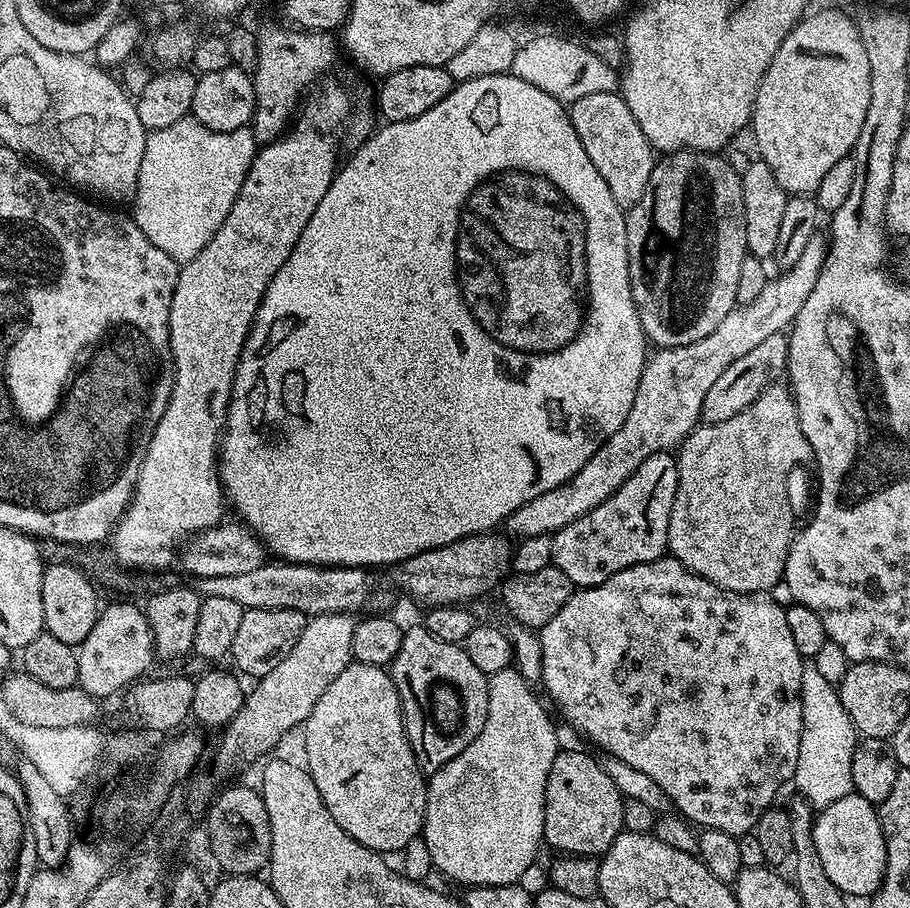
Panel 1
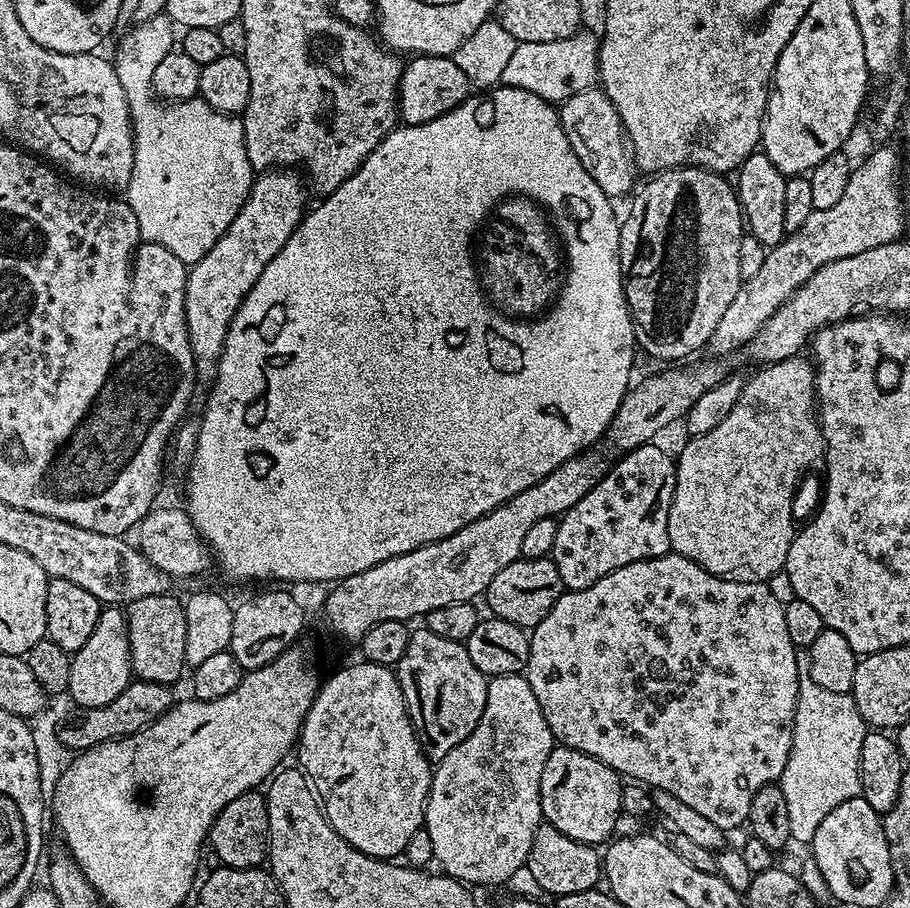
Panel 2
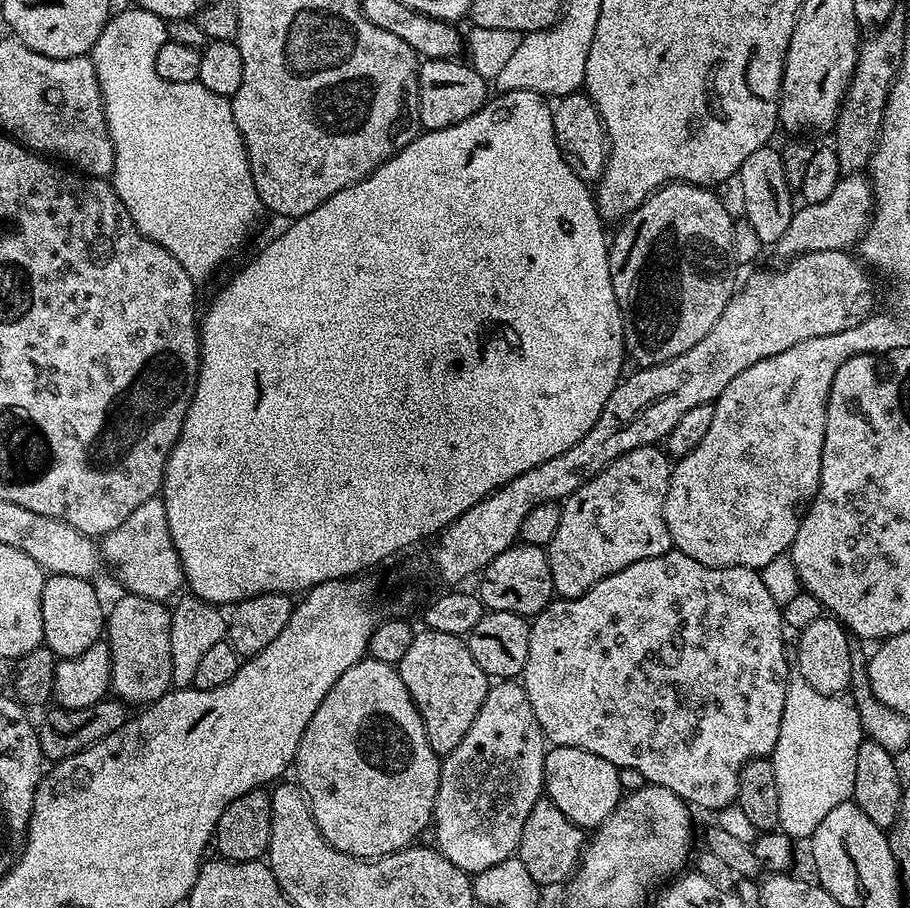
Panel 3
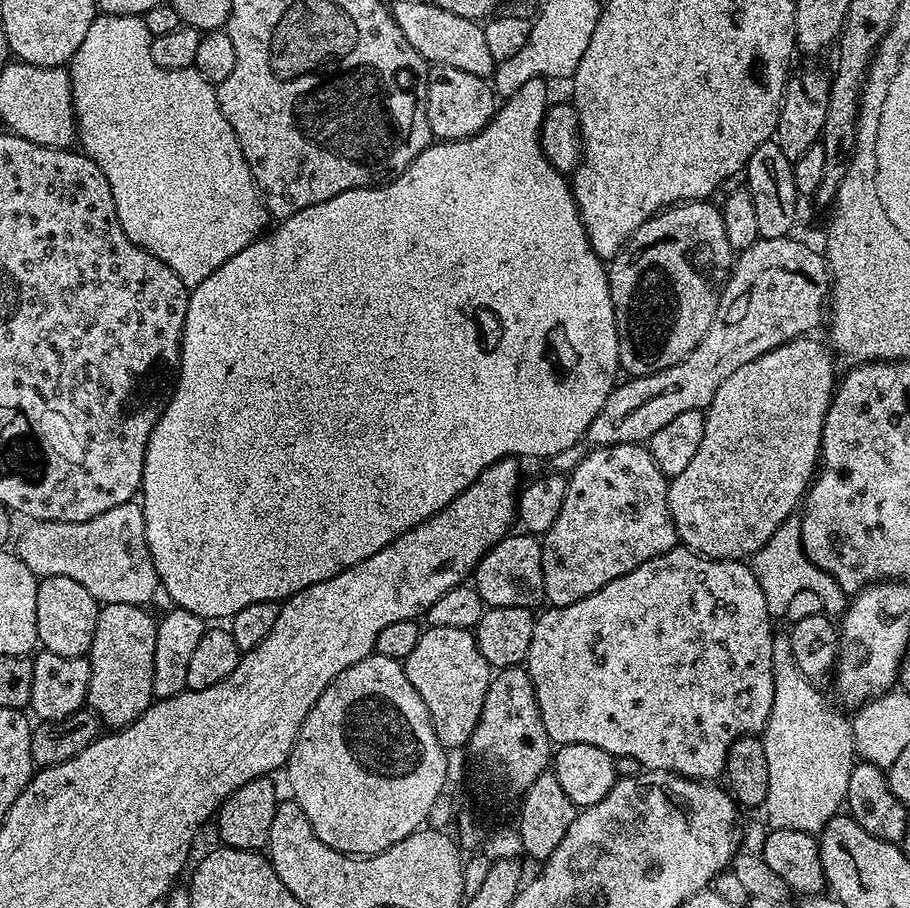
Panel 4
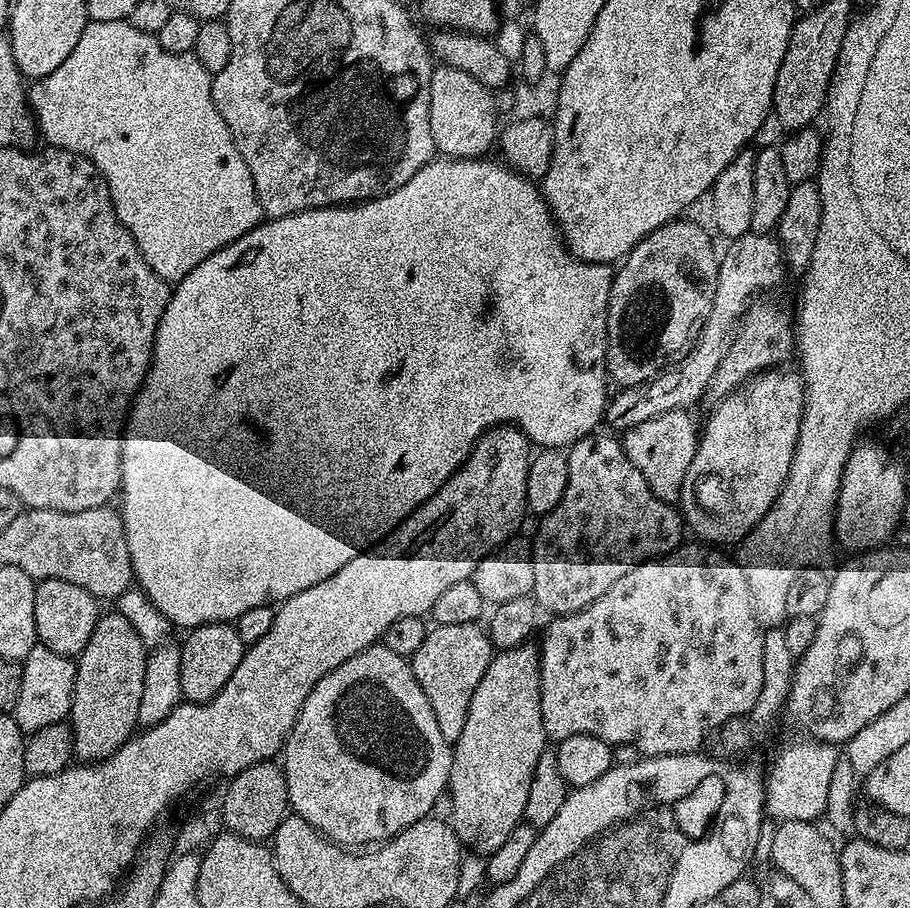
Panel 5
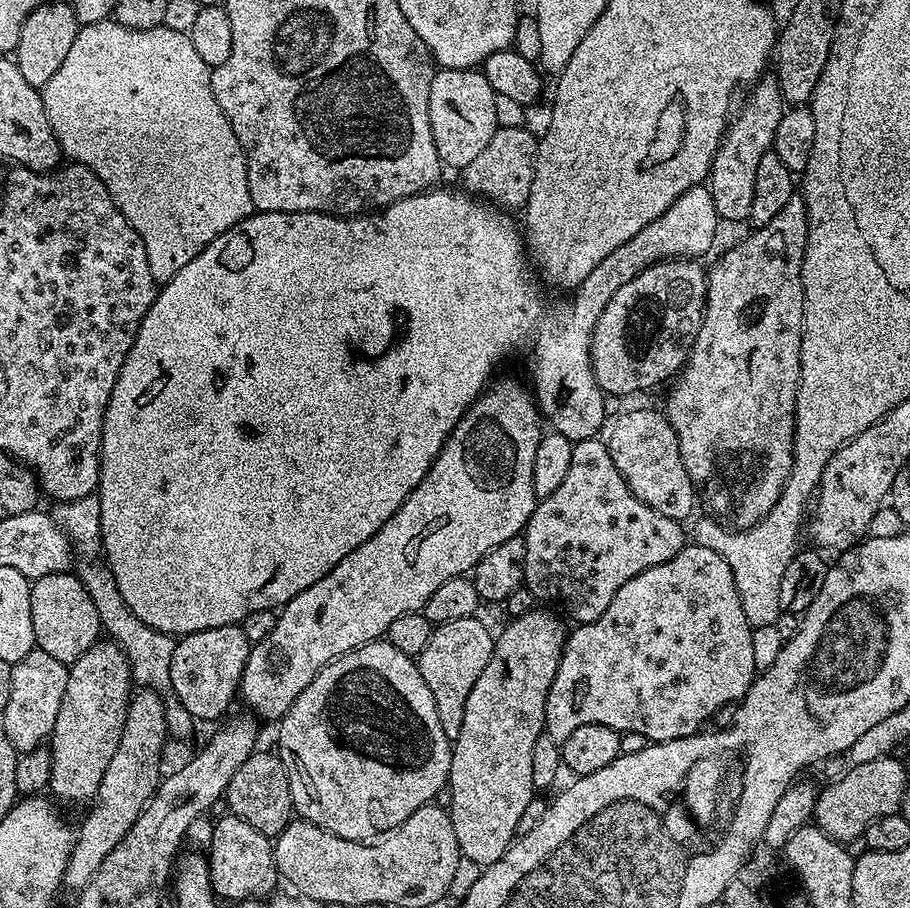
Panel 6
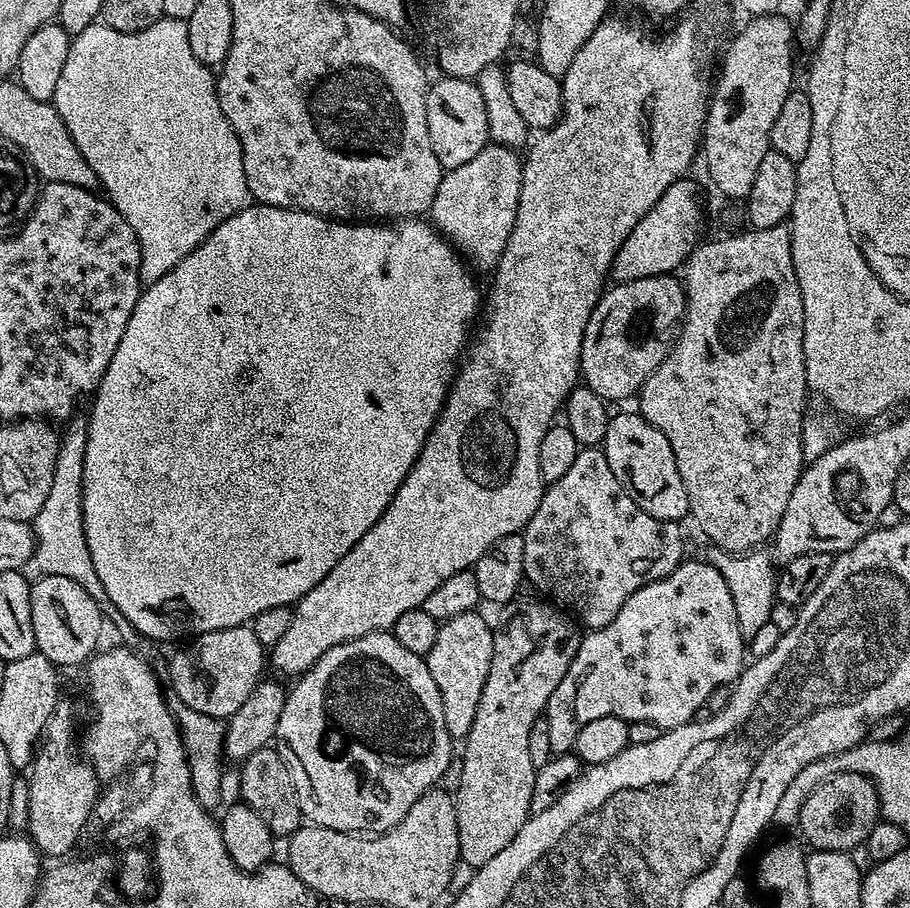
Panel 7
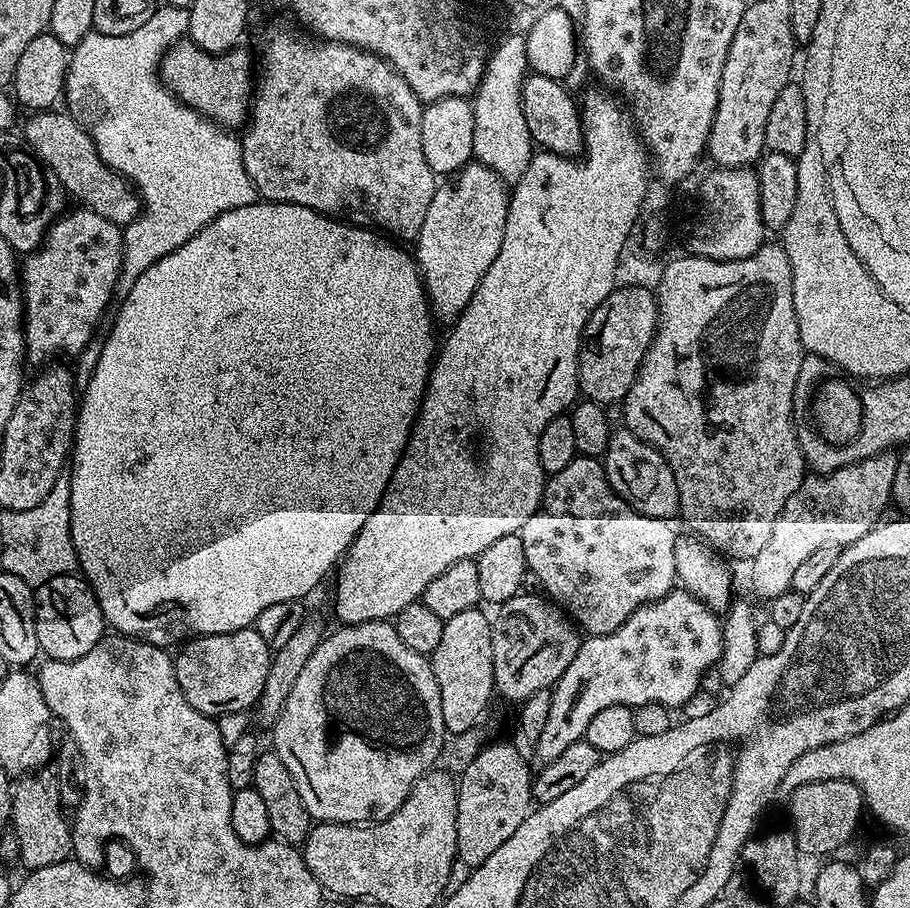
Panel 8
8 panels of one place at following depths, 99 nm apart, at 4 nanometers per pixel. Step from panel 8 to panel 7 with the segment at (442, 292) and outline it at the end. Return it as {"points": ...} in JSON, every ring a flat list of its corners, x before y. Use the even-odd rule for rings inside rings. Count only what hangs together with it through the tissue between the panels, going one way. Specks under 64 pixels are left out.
{"points":[[490,142,470,162,447,169,438,182,438,194,434,194,430,209,431,223,473,269,491,273,502,258,518,214,523,169,517,149]]}

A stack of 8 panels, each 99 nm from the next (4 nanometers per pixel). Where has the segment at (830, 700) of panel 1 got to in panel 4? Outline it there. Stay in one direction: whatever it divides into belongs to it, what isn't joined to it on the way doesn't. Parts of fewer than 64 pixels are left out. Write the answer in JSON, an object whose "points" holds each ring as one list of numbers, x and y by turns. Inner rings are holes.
{"points":[[787,634,773,635,770,662,774,666,774,704,770,706,770,718,762,733,768,771,768,793,762,812,768,815,766,824,769,829,789,828,819,834,845,807,848,798,850,774,857,755,852,740,852,726,849,717,844,717,845,713,835,703,828,704,827,698,816,689,819,687,807,680,802,670,798,670,798,662,794,662,794,650,790,650]]}

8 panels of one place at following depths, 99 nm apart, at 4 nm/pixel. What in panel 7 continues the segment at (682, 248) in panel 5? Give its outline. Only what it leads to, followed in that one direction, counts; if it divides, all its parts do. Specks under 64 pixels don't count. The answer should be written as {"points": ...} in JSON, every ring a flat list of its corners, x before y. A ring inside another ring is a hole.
{"points":[[675,275,613,283,594,306,590,322,586,322,580,351,583,387,594,390,605,402,633,399,671,352,687,310,684,285]]}

